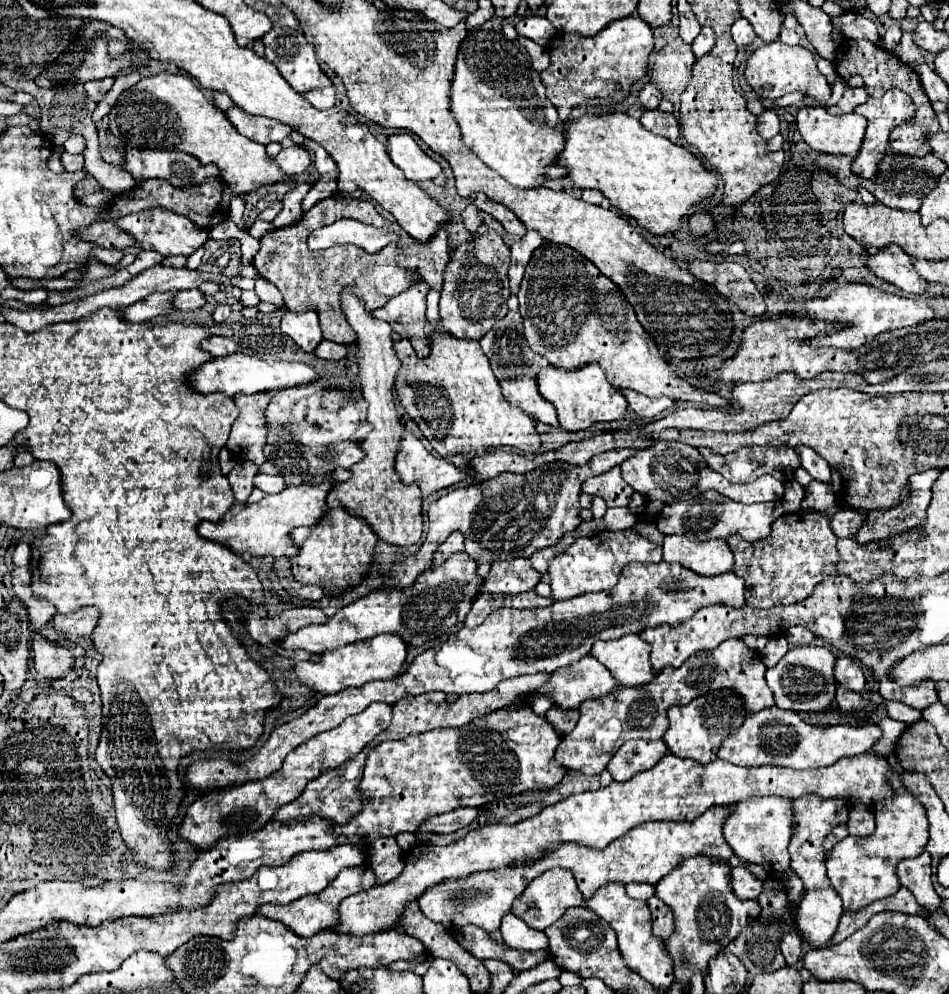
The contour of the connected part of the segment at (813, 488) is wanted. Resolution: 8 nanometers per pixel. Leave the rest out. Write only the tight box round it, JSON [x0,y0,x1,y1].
[803,480,835,510]

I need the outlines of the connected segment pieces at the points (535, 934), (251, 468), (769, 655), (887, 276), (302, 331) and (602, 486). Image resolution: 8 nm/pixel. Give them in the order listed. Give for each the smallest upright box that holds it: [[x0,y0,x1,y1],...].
[[501,914,547,952],[227,460,259,502],[763,635,789,668],[865,244,927,294],[281,312,323,352],[583,468,631,506]]

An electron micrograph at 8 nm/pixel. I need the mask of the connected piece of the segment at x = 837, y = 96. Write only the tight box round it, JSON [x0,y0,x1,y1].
[825,78,847,107]

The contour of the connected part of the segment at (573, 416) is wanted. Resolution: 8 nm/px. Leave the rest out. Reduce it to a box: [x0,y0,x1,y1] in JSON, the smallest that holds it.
[537,362,627,432]

